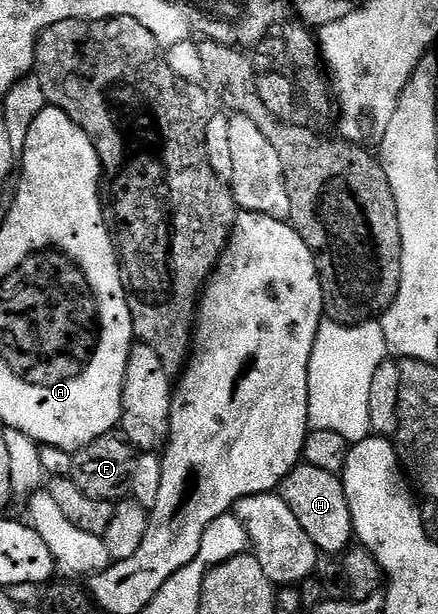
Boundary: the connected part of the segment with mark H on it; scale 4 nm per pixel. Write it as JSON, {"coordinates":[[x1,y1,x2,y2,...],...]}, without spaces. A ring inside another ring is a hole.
{"coordinates":[[300,462,285,477,277,492,283,497,289,510,297,514,297,522,301,522,301,530,309,534,309,538,320,553,343,554,352,547,355,527,340,477,329,474,329,470,317,470,317,466,313,466,310,462]]}

